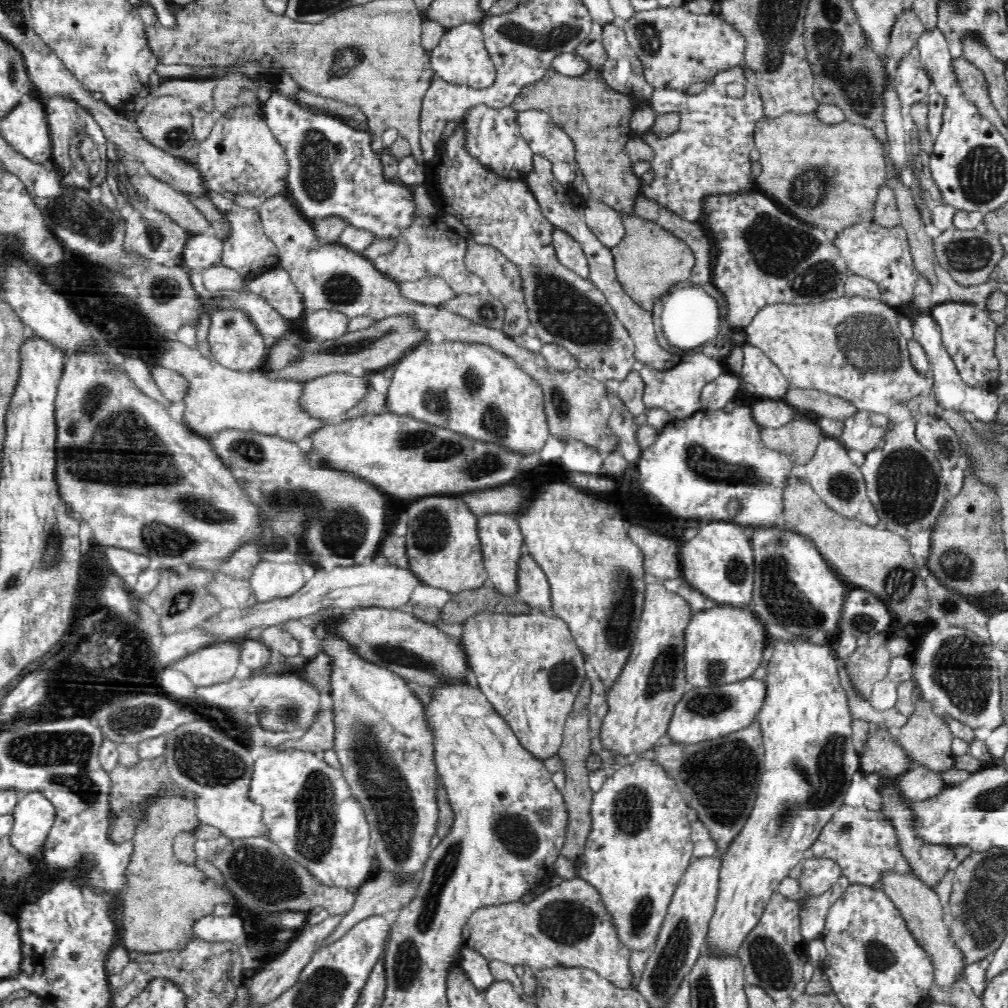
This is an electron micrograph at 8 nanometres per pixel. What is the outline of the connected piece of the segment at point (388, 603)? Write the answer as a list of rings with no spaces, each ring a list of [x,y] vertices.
[[[380,554],[366,557],[360,564],[337,566],[330,572],[316,570],[311,572],[304,586],[288,598],[275,598],[271,601],[256,603],[246,610],[222,608],[211,618],[202,622],[202,631],[220,637],[220,641],[233,638],[246,638],[246,632],[252,628],[266,628],[280,625],[287,620],[296,620],[306,615],[313,615],[319,609],[332,605],[335,609],[358,610],[368,607],[400,609],[408,600],[414,588],[423,584],[420,577],[405,564],[395,564]]]

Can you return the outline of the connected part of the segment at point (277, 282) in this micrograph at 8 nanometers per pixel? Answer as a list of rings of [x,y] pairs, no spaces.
[[[278,263],[250,278],[247,290],[262,297],[284,319],[292,320],[306,313],[298,287],[292,283],[288,271]]]

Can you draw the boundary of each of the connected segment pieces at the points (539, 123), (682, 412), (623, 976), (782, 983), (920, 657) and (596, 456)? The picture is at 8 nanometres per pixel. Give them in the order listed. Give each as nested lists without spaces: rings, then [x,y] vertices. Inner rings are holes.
[[[534,109],[516,112],[524,139],[532,152],[548,159],[558,184],[572,185],[579,170],[573,140],[548,113]]]
[[[694,354],[694,356],[684,356],[682,362],[679,362],[669,371],[655,371],[645,364],[638,366],[637,370],[645,383],[643,393],[644,405],[647,408],[662,408],[670,414],[672,420],[682,420],[703,410],[701,405],[702,388],[716,380],[722,373],[728,371],[728,368],[726,363],[716,360],[712,356]]]
[[[576,877],[564,880],[558,886],[547,887],[544,893],[534,898],[529,904],[517,901],[511,904],[500,904],[478,908],[469,916],[462,932],[462,947],[476,951],[486,960],[500,960],[506,964],[521,965],[524,970],[536,972],[543,968],[555,966],[586,967],[608,979],[615,987],[631,988],[634,976],[630,971],[630,949],[621,941],[617,933],[616,921],[602,901],[601,894],[588,881]]]
[[[776,893],[767,902],[758,924],[747,934],[739,947],[738,954],[744,965],[745,981],[763,988],[774,1002],[792,996],[794,986],[803,979],[804,966],[808,962],[808,942],[802,937],[800,912],[795,903]]]
[[[947,625],[946,628],[932,628],[922,638],[920,648],[912,654],[913,680],[921,690],[923,699],[942,712],[950,714],[959,722],[967,724],[977,733],[985,734],[1007,723],[1007,718],[1000,709],[999,670],[1001,665],[992,659],[992,649],[986,640],[976,633],[957,626]]]
[[[564,441],[561,464],[567,471],[578,471],[601,476],[599,470],[604,464],[604,456],[580,441]]]

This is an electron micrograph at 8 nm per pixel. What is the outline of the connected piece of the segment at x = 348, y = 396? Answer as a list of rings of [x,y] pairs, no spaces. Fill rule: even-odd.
[[[366,370],[363,376],[347,372],[326,373],[306,382],[305,409],[324,421],[348,413],[373,390],[370,378],[375,372]]]

